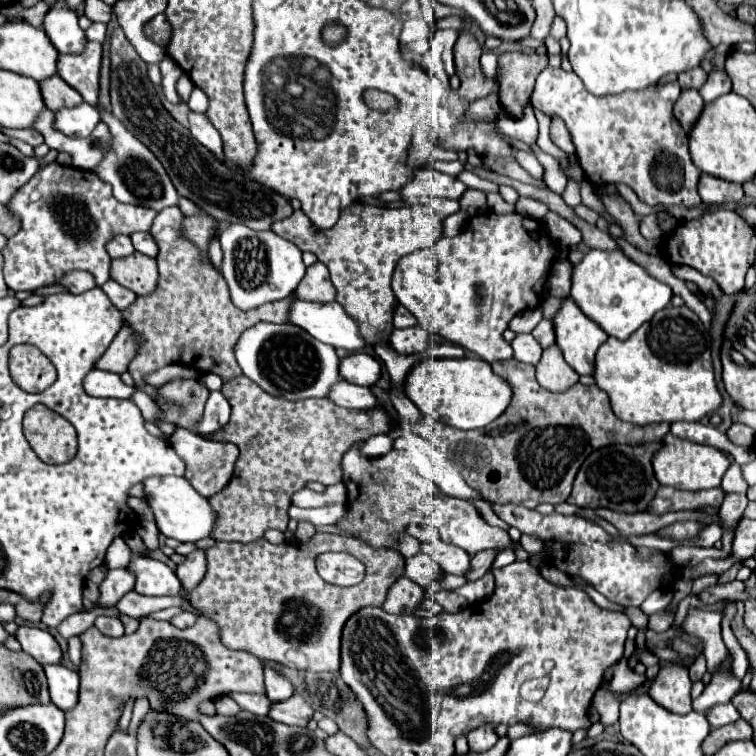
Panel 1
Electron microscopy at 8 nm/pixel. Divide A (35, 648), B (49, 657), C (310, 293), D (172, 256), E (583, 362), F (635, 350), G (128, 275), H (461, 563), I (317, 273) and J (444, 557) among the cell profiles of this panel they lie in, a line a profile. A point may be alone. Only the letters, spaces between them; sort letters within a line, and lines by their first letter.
A B
C I
D
E
F
G
H J

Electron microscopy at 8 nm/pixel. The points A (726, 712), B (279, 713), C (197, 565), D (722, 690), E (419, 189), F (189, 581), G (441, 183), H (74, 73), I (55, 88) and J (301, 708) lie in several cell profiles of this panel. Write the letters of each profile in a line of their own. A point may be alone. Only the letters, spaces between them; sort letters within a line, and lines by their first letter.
A
B J
C F
D
E G
H
I

